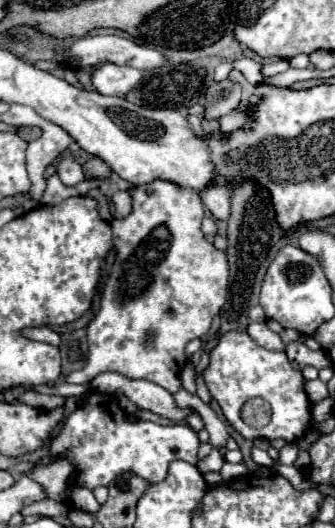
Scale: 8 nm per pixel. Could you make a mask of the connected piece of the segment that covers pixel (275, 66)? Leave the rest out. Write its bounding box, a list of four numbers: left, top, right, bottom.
[262,59,288,77]

